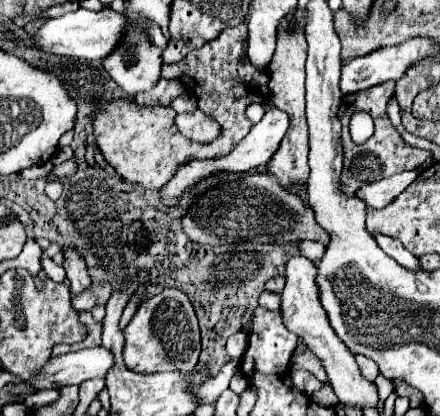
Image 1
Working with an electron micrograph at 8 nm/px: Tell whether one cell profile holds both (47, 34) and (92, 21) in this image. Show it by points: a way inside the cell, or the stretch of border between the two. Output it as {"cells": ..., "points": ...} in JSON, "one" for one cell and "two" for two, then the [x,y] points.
{"cells":"one","points":[[87,21]]}

